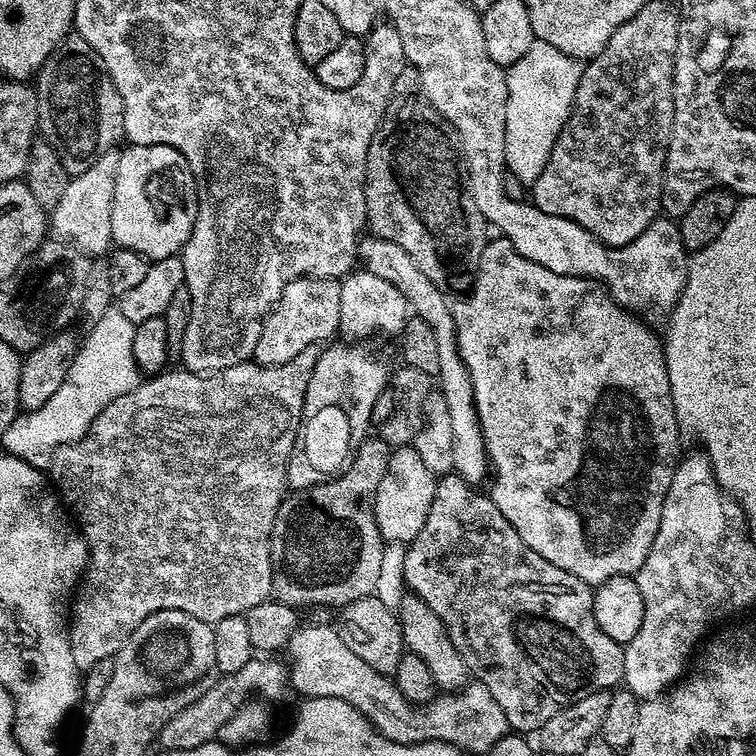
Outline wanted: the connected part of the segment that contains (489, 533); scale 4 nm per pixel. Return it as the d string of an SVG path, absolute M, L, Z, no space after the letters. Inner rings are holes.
M455 474L437 479L434 502L430 502L430 514L426 514L426 523L423 524L422 530L418 530L411 544L403 549L404 580L408 583L407 591L417 596L422 602L426 602L426 606L430 606L430 610L434 610L434 614L442 618L450 634L450 642L454 642L458 654L462 654L462 662L466 662L469 673L479 684L486 686L486 690L494 694L494 702L502 706L502 714L506 714L509 729L516 734L532 734L539 730L547 720L554 718L554 714L586 698L586 694L615 689L624 679L624 645L614 642L614 638L607 636L602 631L602 626L598 626L598 618L594 618L593 585L582 582L582 578L574 578L574 574L554 566L554 562L546 562L542 554L534 554L534 550L530 550L530 546L526 546L526 542L518 538L518 530L514 530L514 526L506 522L502 510L494 506L491 495L484 493L483 496L478 491L480 490L467 484L461 476Z

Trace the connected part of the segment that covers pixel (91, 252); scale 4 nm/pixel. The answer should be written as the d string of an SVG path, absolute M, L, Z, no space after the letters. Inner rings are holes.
M119 151L102 154L102 158L98 158L90 170L69 179L58 206L50 209L51 231L90 258L103 257L113 247L110 214L114 210L114 182L118 178L119 161Z

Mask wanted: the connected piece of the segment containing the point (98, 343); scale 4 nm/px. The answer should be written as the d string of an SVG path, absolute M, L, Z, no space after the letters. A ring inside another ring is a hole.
M112 307L98 318L87 329L88 337L79 341L74 362L70 362L70 370L66 370L66 378L62 378L62 386L42 406L33 412L21 411L16 417L16 421L10 426L6 426L6 434L2 437L3 451L9 452L11 456L17 456L20 460L25 460L30 466L44 470L52 463L52 455L58 450L58 446L66 446L75 440L81 440L88 433L90 426L98 414L114 398L122 394L130 394L142 382L142 373L138 365L134 362L134 330L136 325L130 322L130 318L125 318L121 314L119 307Z

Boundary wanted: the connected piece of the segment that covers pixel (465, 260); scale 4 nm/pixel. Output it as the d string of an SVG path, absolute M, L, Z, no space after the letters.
M411 66L404 67L402 74L398 74L398 78L394 82L394 90L390 94L390 102L384 111L382 122L370 142L370 150L366 158L364 193L366 194L366 210L368 211L366 228L371 235L402 246L402 250L406 250L406 254L410 254L410 258L414 258L414 266L418 266L418 270L422 270L422 274L426 274L426 278L430 278L434 282L434 286L445 293L460 292L456 294L467 294L472 291L472 283L476 281L476 271L480 269L482 250L484 245L488 243L486 238L488 221L482 218L478 206L474 206L474 198L470 198L467 187L462 186L462 156L458 151L456 132L444 121L442 114L438 114L438 110L434 110L430 98L426 98L426 90L422 90L422 78L418 74L418 70Z

